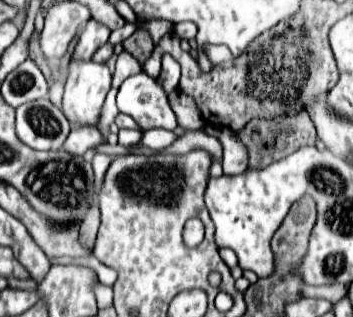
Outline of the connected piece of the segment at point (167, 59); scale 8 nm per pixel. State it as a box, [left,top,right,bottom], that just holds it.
[160,56,180,94]

